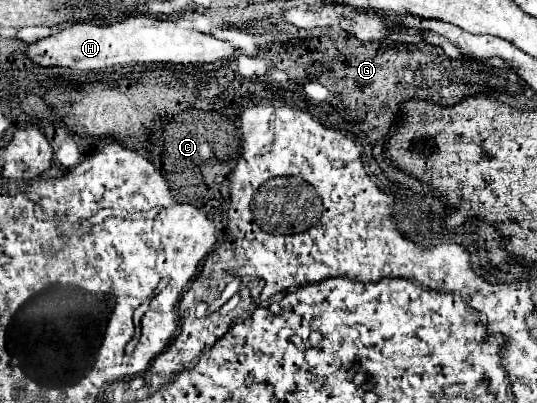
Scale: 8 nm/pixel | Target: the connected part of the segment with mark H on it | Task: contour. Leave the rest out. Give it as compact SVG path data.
M137 16L117 24L89 24L79 22L65 26L63 30L27 44L27 58L43 68L49 66L65 66L73 70L101 70L109 66L129 66L129 64L145 64L145 62L173 62L173 64L205 64L229 58L235 54L229 42L217 40L211 34L203 34L197 30L185 30L177 26L173 20L155 20L151 16Z

